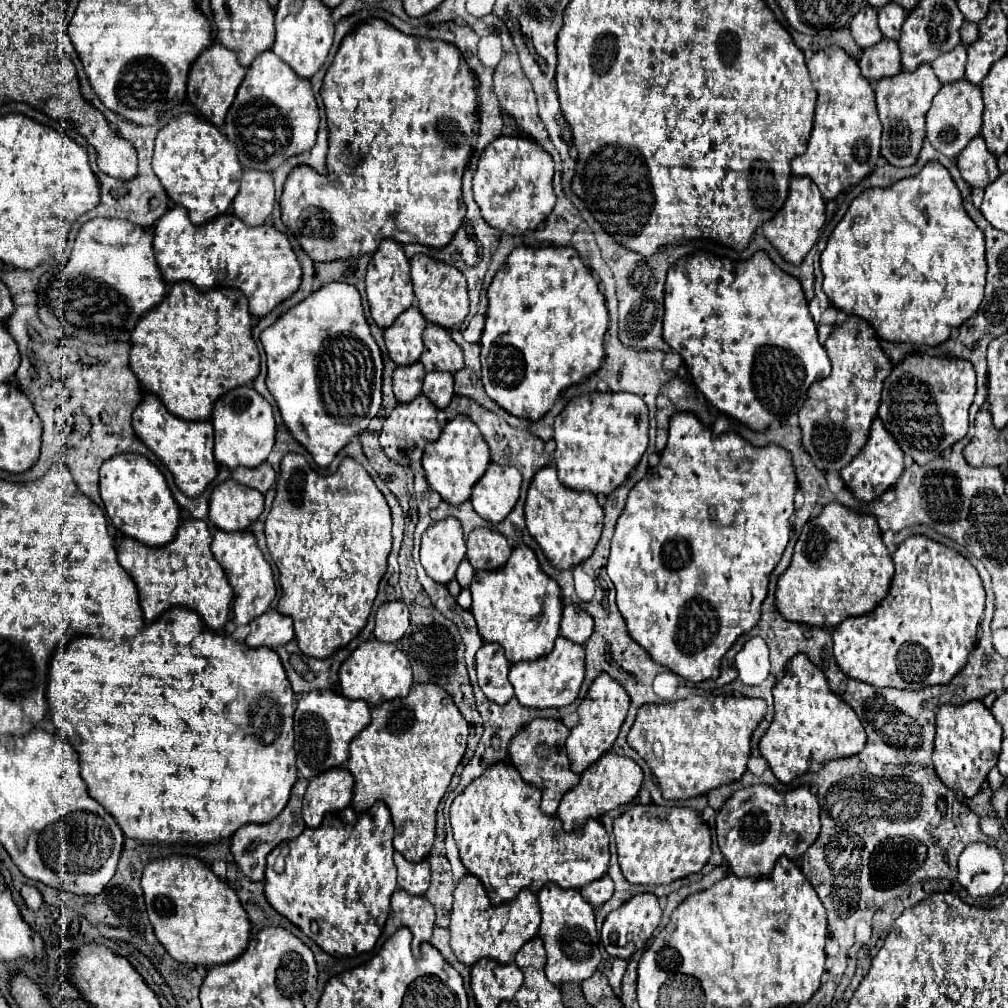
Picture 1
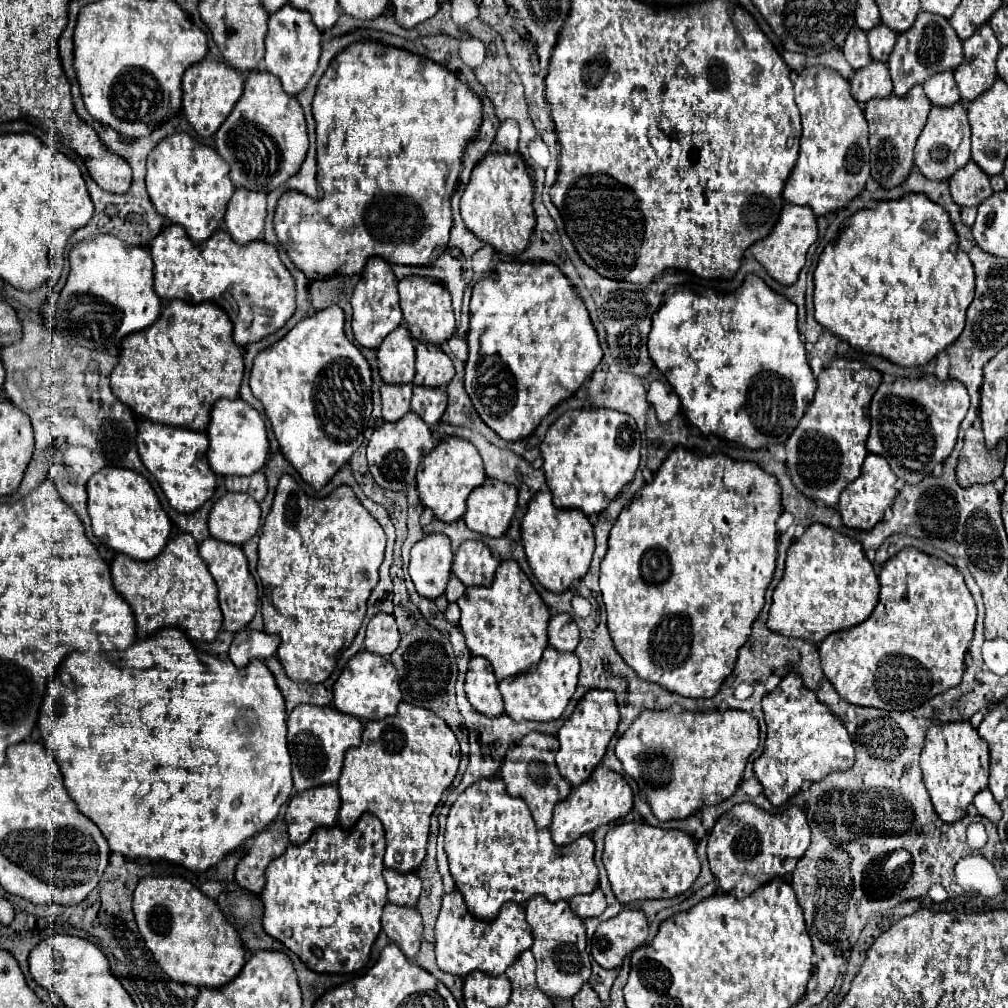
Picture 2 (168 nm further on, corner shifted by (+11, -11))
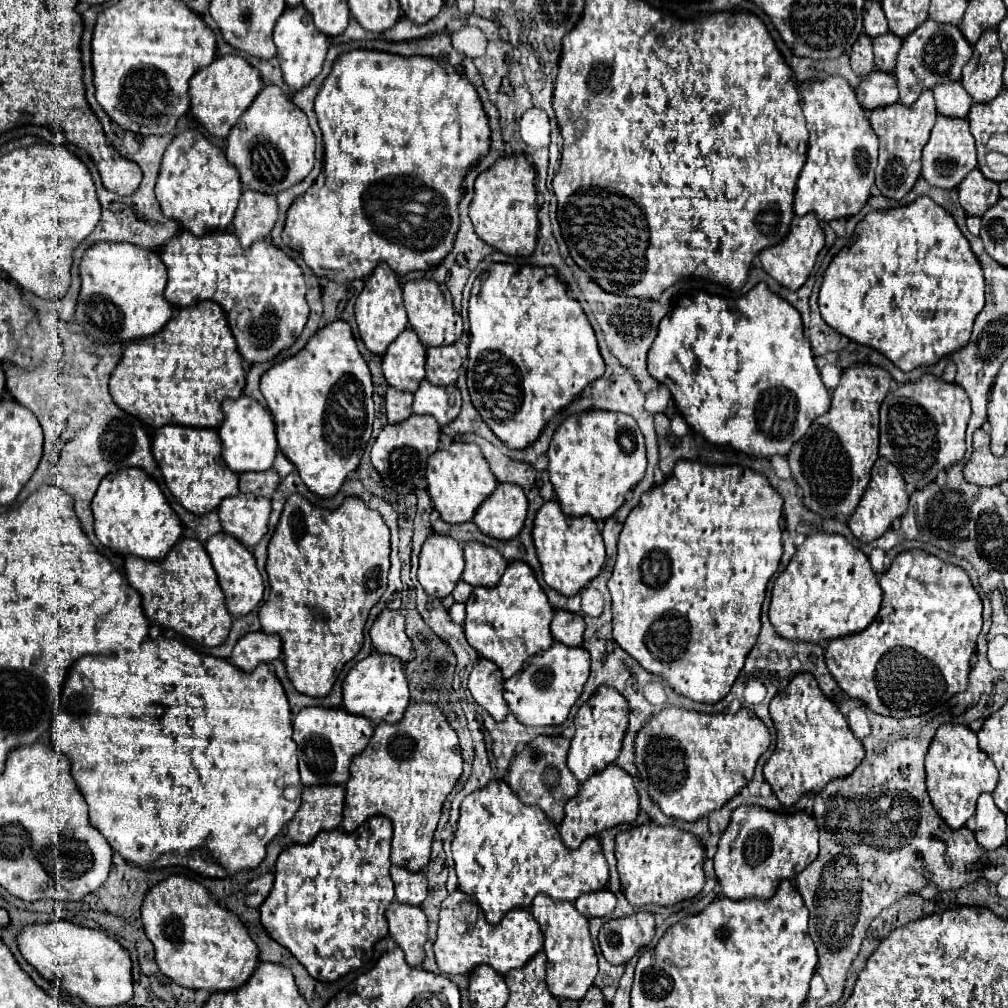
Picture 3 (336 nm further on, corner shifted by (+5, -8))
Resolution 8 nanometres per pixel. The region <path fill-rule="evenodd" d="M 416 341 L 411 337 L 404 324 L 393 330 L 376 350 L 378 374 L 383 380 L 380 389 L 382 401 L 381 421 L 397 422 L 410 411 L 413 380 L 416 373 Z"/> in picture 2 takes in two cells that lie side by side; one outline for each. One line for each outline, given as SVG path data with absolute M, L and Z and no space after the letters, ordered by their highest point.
M404 324L393 330L376 350L378 374L386 384L413 383L416 373L416 341Z
M413 383L410 384L386 384L380 389L382 401L381 421L397 422L410 411Z

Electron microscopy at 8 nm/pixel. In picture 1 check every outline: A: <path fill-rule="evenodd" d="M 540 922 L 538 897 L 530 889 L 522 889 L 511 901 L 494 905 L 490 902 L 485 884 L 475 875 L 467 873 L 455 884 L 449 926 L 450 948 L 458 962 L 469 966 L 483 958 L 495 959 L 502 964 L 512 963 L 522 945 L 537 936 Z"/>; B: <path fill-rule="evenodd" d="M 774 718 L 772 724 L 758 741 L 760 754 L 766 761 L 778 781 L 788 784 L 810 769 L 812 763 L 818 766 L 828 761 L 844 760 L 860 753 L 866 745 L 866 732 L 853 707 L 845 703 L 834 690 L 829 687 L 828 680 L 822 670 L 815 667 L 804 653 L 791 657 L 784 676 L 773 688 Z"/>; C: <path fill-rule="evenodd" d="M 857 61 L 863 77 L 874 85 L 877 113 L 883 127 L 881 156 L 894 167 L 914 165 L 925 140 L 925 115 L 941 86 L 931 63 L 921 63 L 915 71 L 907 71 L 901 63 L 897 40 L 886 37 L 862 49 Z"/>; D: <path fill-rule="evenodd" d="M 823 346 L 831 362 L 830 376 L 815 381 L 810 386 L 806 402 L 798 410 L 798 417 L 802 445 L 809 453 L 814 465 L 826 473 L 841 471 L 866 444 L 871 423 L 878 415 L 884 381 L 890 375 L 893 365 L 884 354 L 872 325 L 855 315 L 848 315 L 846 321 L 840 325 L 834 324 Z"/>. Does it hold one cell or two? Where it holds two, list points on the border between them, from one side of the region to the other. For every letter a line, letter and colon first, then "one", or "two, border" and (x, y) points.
A: one
B: one
C: two, border (903, 68), (891, 76), (882, 76), (873, 84)
D: one

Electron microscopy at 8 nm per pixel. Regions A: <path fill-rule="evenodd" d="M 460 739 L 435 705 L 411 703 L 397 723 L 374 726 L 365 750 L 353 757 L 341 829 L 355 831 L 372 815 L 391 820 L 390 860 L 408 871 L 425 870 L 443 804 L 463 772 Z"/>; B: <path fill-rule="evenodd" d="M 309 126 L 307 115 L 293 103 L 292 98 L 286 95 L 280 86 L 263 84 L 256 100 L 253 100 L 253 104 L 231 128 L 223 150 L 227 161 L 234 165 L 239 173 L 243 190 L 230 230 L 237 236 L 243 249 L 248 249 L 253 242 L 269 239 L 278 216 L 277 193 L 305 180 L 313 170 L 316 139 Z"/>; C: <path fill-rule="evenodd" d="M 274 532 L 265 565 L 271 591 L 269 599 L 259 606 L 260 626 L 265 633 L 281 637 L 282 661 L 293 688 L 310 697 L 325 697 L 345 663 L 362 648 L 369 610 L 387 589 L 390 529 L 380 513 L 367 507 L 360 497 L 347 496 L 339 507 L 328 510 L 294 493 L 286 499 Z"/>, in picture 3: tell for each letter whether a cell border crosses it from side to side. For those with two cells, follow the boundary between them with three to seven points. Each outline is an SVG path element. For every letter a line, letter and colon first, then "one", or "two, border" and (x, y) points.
A: one
B: two, border (243, 189), (246, 187), (275, 196)
C: one

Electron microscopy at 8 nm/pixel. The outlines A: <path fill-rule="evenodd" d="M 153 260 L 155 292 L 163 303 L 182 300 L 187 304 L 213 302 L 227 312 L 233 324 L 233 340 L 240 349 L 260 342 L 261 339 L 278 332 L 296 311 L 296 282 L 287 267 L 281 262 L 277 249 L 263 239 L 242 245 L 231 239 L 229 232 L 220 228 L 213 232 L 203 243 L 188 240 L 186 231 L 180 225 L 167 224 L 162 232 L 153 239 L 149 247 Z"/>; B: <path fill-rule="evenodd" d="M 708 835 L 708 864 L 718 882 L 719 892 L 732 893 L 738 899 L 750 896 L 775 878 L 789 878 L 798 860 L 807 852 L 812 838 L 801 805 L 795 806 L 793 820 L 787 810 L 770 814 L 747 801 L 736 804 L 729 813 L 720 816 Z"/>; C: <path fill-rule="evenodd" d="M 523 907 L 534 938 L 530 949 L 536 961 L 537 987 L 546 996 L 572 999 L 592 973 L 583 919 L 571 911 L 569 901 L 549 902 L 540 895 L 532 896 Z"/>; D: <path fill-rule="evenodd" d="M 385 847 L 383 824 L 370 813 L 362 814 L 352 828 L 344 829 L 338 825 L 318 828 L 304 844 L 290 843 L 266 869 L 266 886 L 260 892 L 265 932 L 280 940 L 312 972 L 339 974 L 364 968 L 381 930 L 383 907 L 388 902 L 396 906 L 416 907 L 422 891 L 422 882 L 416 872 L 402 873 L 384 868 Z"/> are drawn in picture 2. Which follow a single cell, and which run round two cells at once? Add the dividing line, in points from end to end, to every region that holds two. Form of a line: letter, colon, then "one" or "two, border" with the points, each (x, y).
A: one
B: one
C: one
D: two, border (384, 868), (381, 873), (387, 887), (388, 901)

